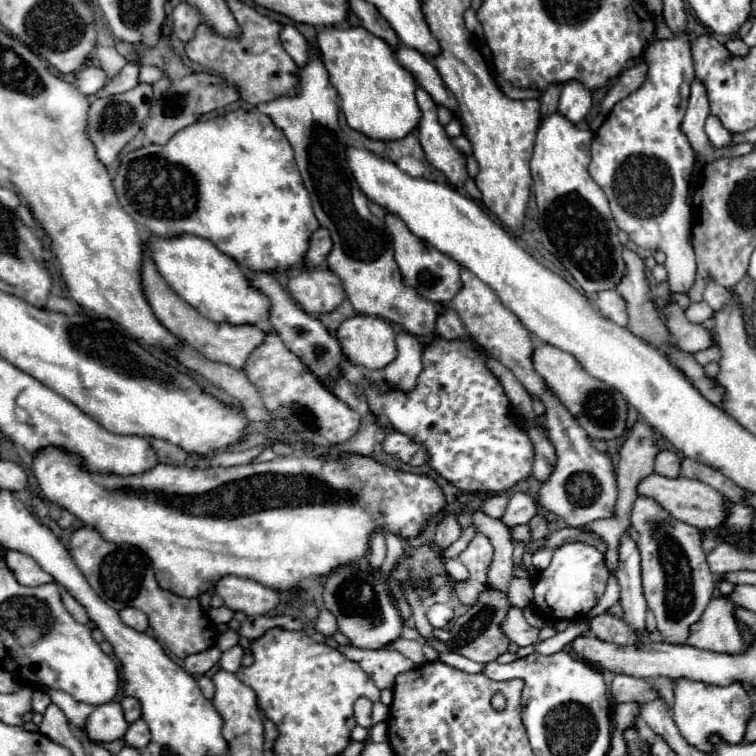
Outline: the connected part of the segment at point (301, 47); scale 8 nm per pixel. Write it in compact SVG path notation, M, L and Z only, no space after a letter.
M284 25L284 29L282 29L282 45L284 45L286 53L294 59L294 63L298 67L308 63L308 53L310 53L308 41L304 39L304 35L294 25Z

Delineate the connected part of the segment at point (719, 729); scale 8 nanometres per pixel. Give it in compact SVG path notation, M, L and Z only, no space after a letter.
M686 677L674 679L672 719L678 725L684 739L704 753L710 753L708 743L710 733L720 733L728 743L740 743L744 739L746 723L752 717L750 709L752 709L750 697L740 683L720 687L720 685L706 685L702 681L692 681Z

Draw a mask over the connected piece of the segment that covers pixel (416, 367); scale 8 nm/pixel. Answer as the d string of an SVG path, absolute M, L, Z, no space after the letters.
M400 333L396 337L398 357L384 367L386 385L390 389L400 389L402 393L410 393L416 387L418 375L422 373L422 345L414 335Z

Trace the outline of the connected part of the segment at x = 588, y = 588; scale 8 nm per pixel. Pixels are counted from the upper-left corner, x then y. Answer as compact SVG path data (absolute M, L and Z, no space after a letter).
M564 543L554 551L550 565L532 579L534 583L534 601L532 609L544 617L554 621L574 621L578 617L586 617L592 607L596 607L598 599L606 589L608 569L604 565L604 555L586 543Z

